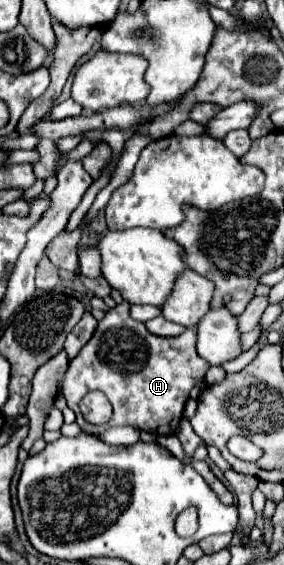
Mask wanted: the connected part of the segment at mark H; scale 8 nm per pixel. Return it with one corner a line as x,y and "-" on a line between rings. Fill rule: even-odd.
129,302
117,304
99,322
95,336
87,342
83,352
79,352
79,356
69,362
69,370
63,380
63,394
65,394
67,406
77,414
77,424
81,426
81,430
85,430
89,434
101,434
113,426
133,426
137,430
145,430
145,432
153,432
153,434
175,434
175,430
179,428
179,422
183,418
183,408
189,398
189,390
197,382
201,382
205,378
205,372
209,370
207,360
203,360
195,350
197,328
187,328
181,336
175,336
175,338
161,338
161,336
151,334
143,322
133,320
129,316
129,308
131,308
-
89,390
101,390
113,406
113,418
103,426
85,422
85,418
79,412
79,400

